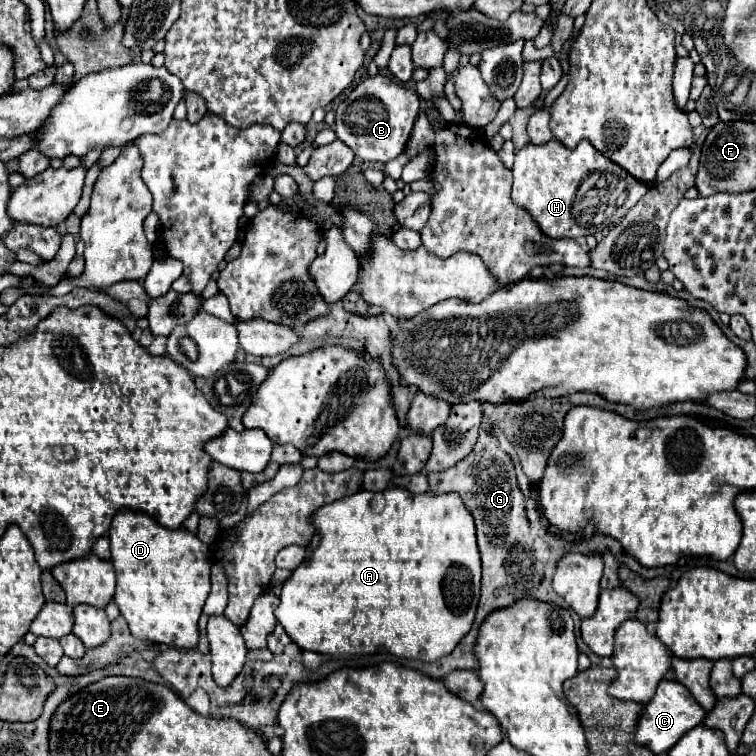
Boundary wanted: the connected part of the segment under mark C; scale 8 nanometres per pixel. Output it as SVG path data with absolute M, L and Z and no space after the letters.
M662 680L656 688L656 694L652 700L648 700L636 720L636 728L632 732L632 738L636 744L648 748L652 754L662 754L668 752L682 734L686 734L692 726L698 726L704 720L706 710L694 700L690 690L676 682L676 680Z

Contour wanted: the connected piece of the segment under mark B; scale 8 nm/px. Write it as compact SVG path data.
M376 74L362 80L336 108L334 132L338 140L352 148L360 162L388 162L404 152L410 130L418 116L418 96L406 86L396 84L390 76Z

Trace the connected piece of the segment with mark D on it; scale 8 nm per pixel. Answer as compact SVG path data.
M120 510L112 520L108 538L112 552L110 560L114 564L118 578L114 602L120 608L124 620L128 622L132 636L138 640L166 644L178 650L194 648L198 644L198 618L202 614L204 600L210 592L210 566L212 566L210 548L186 528L168 530L148 514L136 510Z

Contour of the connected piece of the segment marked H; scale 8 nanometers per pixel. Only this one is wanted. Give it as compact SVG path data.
M558 140L548 144L526 144L516 152L512 202L528 208L544 234L550 238L578 238L604 232L616 224L624 214L654 186L664 182L670 174L686 168L690 150L674 150L670 158L658 168L654 182L640 182L622 166L608 160L588 140L582 140L574 150Z

